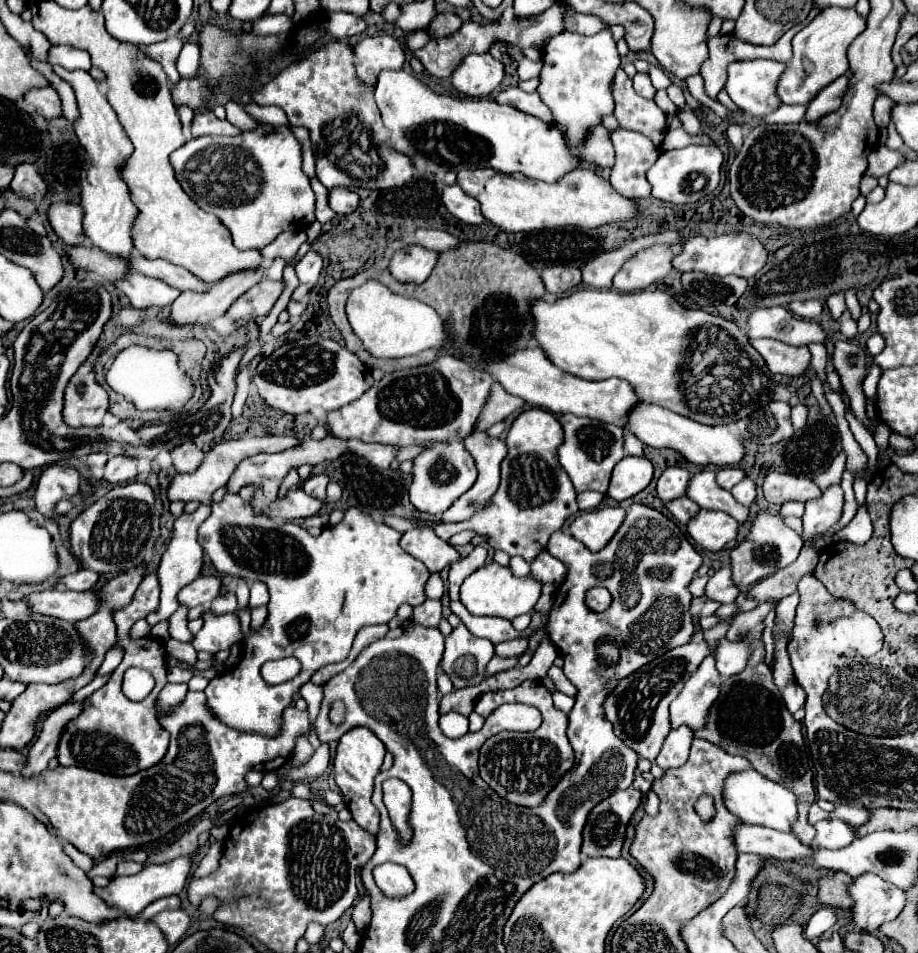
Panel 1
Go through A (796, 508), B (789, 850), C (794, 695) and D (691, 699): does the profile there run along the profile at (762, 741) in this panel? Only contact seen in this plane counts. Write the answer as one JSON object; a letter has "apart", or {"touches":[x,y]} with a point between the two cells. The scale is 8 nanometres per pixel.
{"A":"apart","B":{"touches":[799,839]},"C":{"touches":[784,703]},"D":{"touches":[711,707]}}

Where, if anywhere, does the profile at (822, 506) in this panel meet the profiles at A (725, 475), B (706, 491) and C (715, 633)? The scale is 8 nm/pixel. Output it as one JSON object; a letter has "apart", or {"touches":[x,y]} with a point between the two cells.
{"A":"apart","B":"apart","C":"apart"}

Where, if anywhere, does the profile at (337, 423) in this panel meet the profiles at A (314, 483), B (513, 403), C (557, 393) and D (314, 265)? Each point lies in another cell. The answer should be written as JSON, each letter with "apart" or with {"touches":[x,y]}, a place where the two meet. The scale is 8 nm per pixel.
{"A":"apart","B":{"touches":[484,404]},"C":{"touches":[481,368]},"D":"apart"}

